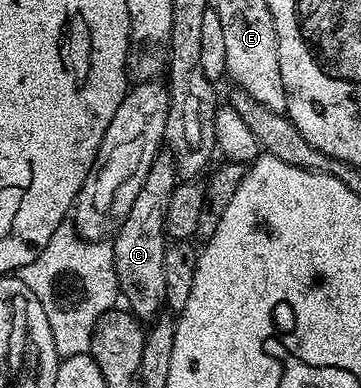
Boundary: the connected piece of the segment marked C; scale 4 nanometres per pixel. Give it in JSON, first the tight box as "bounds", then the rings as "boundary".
{"bounds":[111,151,179,319],"boundary":[[[168,151],[158,153],[155,163],[151,163],[151,171],[147,171],[143,191],[139,191],[127,219],[123,219],[123,223],[111,238],[119,293],[129,312],[138,319],[156,318],[165,305],[167,287],[167,279],[163,279],[163,255],[167,244],[165,208],[177,184],[179,178],[173,154]]]}

